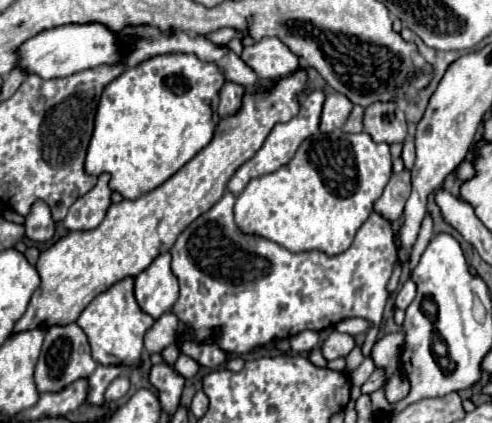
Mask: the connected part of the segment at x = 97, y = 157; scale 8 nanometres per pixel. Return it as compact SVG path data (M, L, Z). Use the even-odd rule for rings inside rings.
M169 53L147 59L137 67L125 69L117 79L113 79L99 101L95 131L87 149L85 171L89 175L109 173L109 187L121 193L125 199L137 199L161 183L165 183L173 173L177 173L189 159L193 159L213 137L215 125L219 121L217 103L219 89L225 77L217 65L201 61L197 55Z

